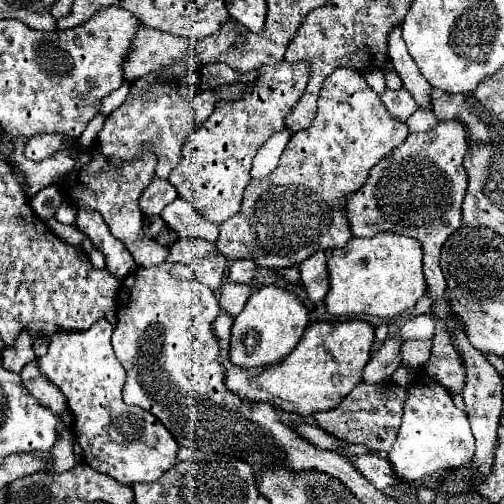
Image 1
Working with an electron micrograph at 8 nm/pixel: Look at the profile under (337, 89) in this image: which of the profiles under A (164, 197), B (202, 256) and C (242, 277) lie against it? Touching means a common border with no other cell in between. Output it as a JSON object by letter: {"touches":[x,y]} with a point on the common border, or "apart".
{"A":"apart","B":{"touches":[220,251]},"C":{"touches":[249,259]}}

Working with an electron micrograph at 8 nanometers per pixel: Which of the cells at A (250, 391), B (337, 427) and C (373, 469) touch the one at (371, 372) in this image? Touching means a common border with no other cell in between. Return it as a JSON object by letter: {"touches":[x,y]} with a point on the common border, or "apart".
{"A":{"touches":[364,367]},"B":{"touches":[375,382]},"C":"apart"}

